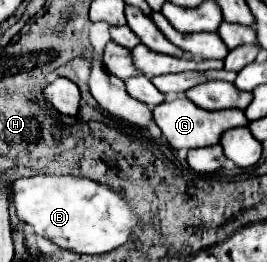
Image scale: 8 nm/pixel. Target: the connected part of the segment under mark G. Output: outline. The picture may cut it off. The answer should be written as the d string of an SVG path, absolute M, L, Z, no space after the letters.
M176 97L172 101L164 101L152 109L156 125L162 129L162 135L174 149L192 149L192 147L208 147L220 141L220 135L234 127L248 125L244 111L206 111L196 107L186 97Z

